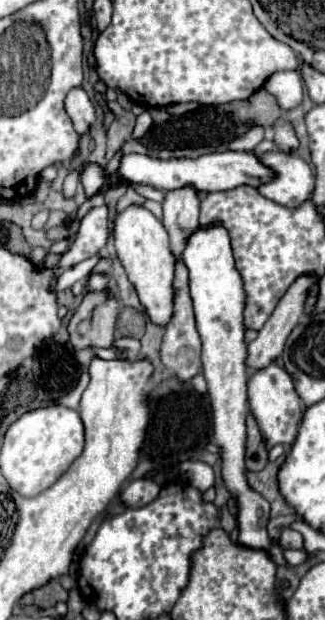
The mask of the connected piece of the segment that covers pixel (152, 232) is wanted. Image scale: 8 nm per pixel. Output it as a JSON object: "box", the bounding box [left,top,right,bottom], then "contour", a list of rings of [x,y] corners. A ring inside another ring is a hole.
{"box":[115,205,177,327],"contour":[[[129,205],[115,217],[115,247],[117,257],[129,275],[129,281],[137,289],[139,301],[145,307],[147,317],[155,325],[167,327],[173,319],[173,307],[175,307],[173,281],[175,281],[177,257],[173,255],[169,235],[163,223],[141,205]]]}

